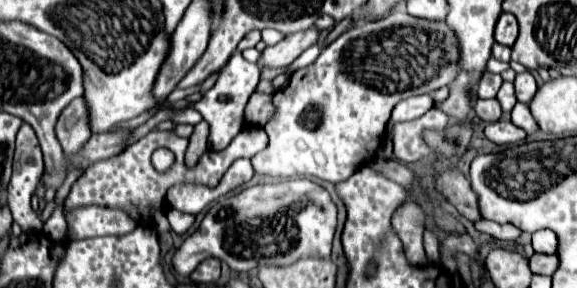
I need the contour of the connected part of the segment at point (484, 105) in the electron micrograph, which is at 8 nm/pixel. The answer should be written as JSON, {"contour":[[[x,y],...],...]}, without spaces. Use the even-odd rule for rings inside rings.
{"contour":[[[477,99],[475,101],[475,113],[477,117],[481,117],[485,123],[493,123],[501,119],[501,105],[497,103],[497,99]]]}

